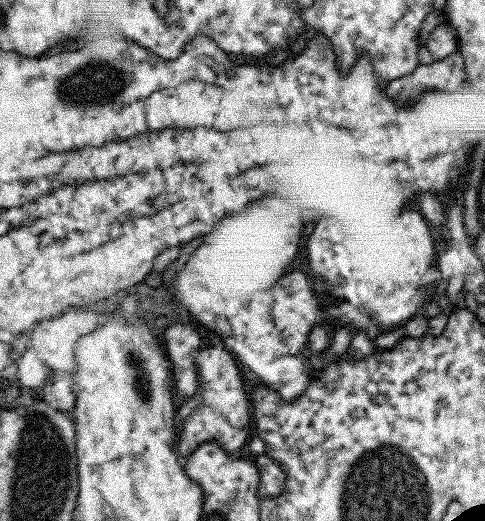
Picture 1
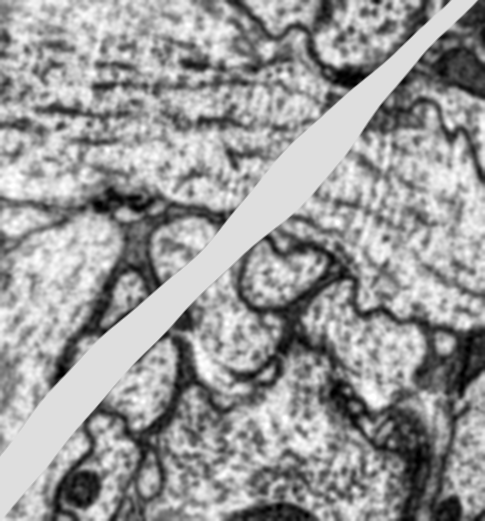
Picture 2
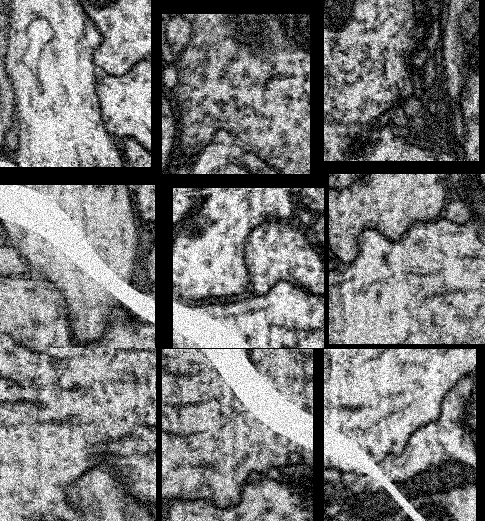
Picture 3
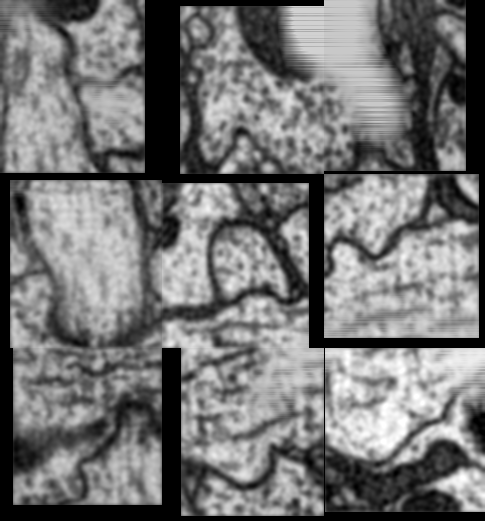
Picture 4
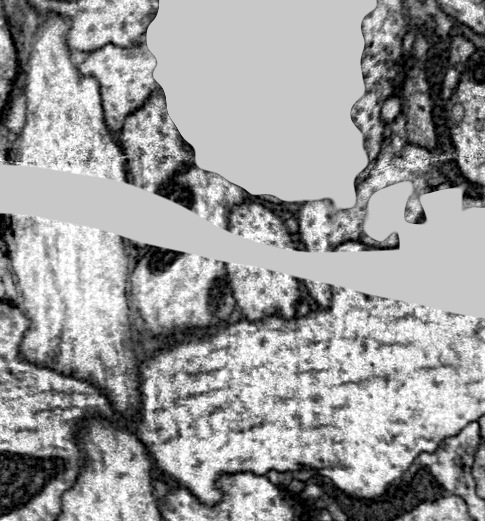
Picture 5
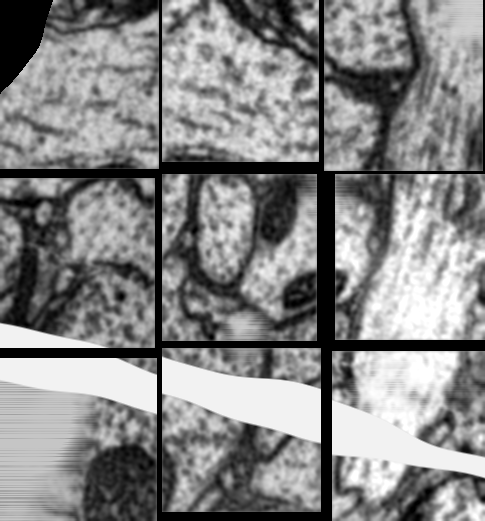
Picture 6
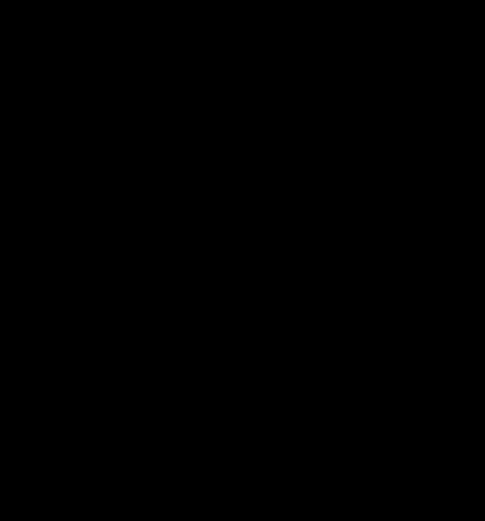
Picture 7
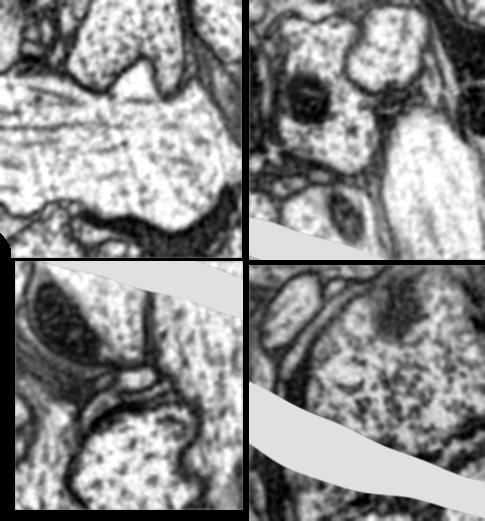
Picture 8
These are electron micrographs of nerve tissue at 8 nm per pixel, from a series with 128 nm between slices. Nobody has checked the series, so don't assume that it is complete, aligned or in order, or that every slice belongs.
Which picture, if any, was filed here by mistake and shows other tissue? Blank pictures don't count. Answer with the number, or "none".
none

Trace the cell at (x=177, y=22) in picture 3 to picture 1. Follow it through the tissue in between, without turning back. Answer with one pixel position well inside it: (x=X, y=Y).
(x=273, y=479)

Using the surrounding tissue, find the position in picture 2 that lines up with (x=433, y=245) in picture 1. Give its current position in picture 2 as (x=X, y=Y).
(x=426, y=356)

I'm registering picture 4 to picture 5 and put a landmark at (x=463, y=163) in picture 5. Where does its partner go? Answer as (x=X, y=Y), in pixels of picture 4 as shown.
(x=453, y=181)

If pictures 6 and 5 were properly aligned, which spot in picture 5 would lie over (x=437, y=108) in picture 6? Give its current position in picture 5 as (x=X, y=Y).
(x=108, y=459)

